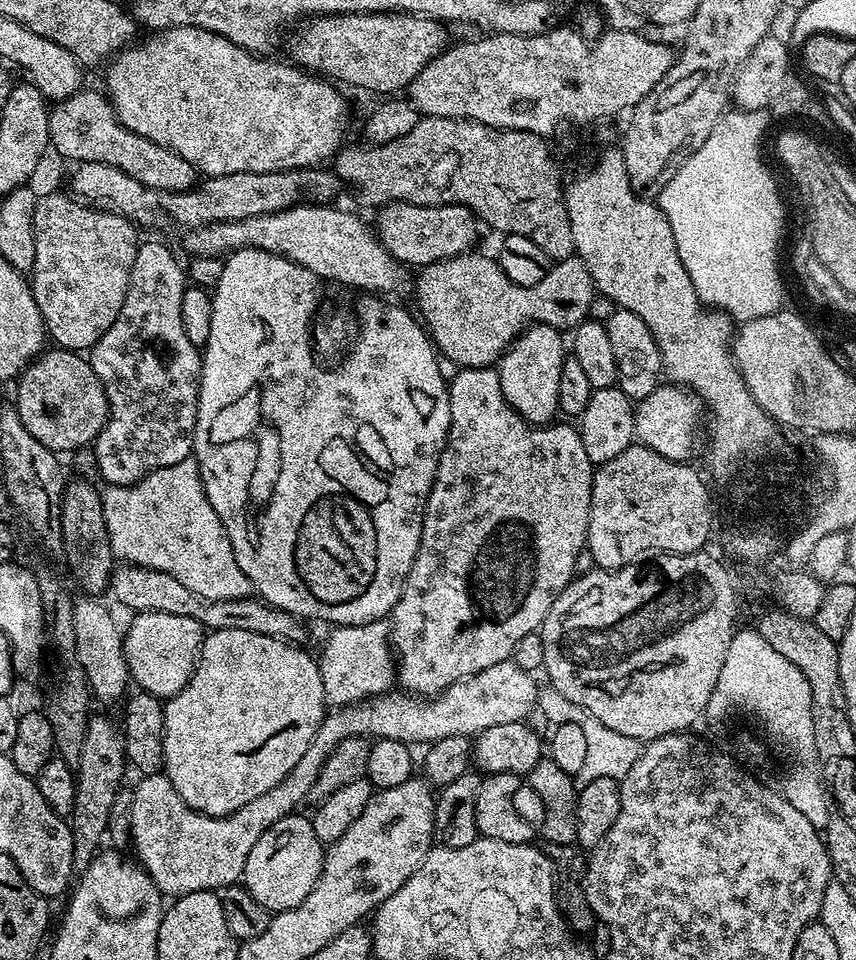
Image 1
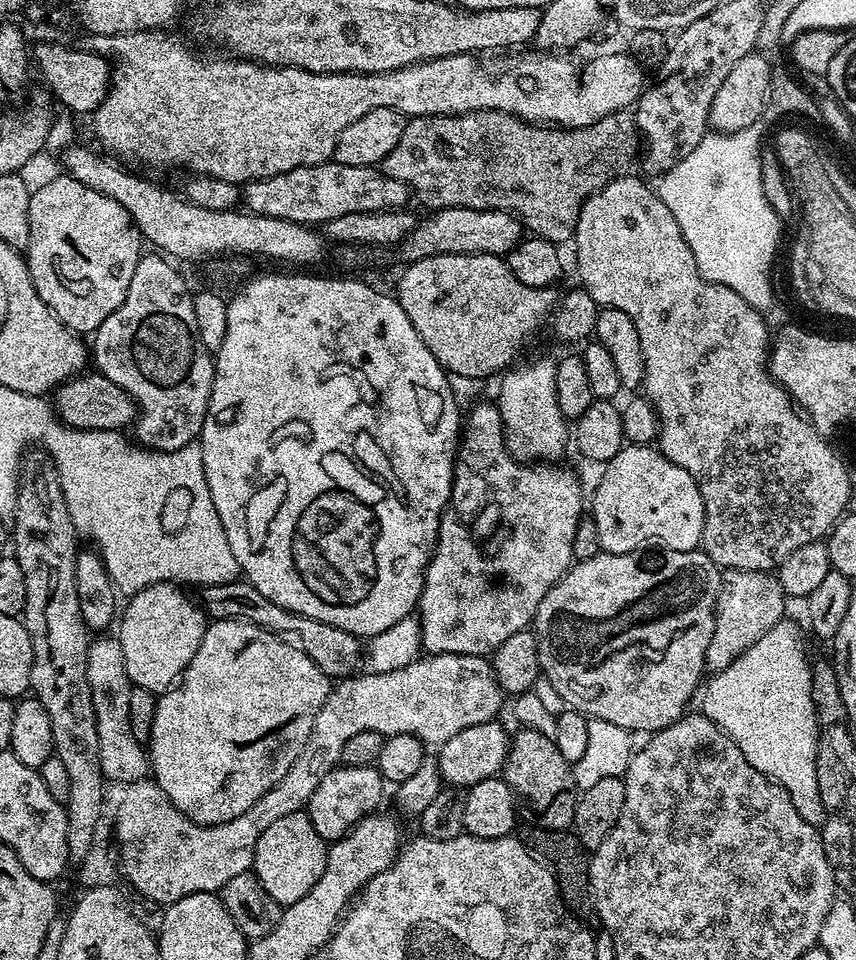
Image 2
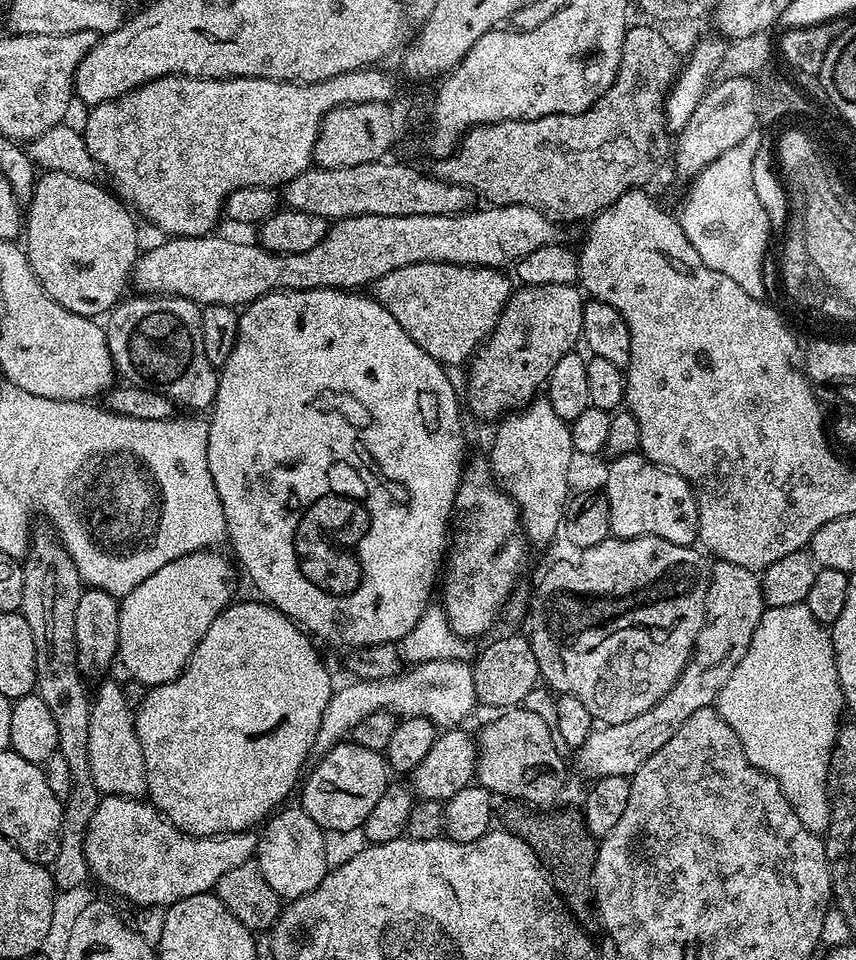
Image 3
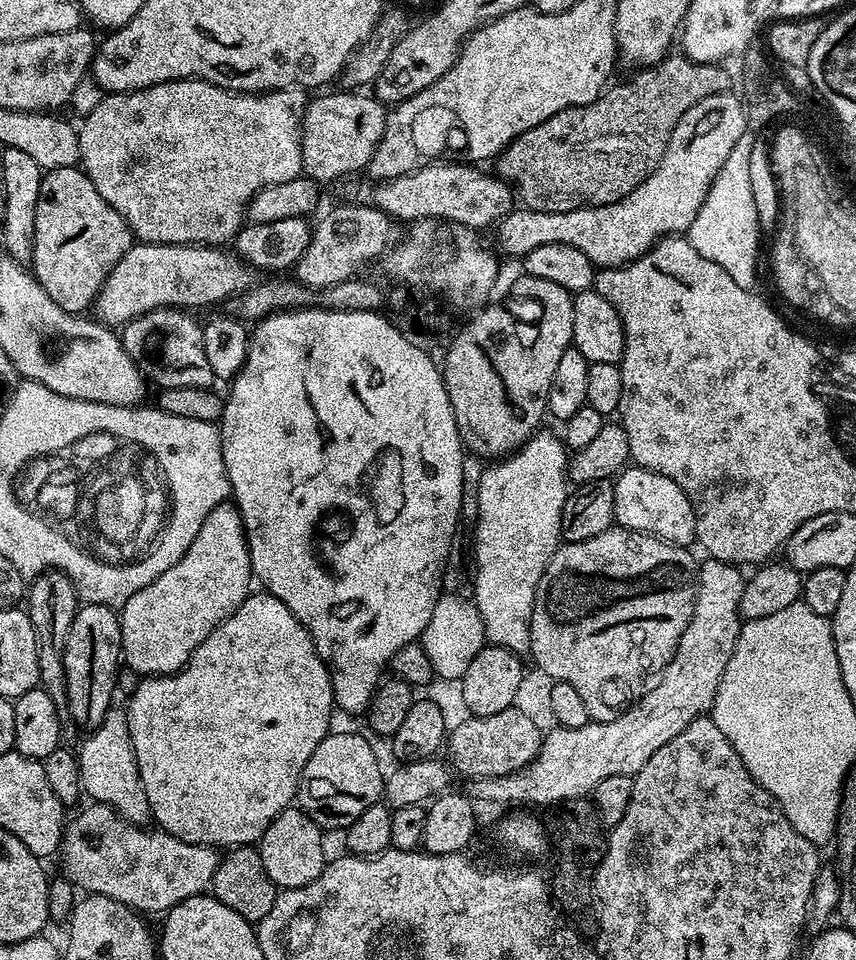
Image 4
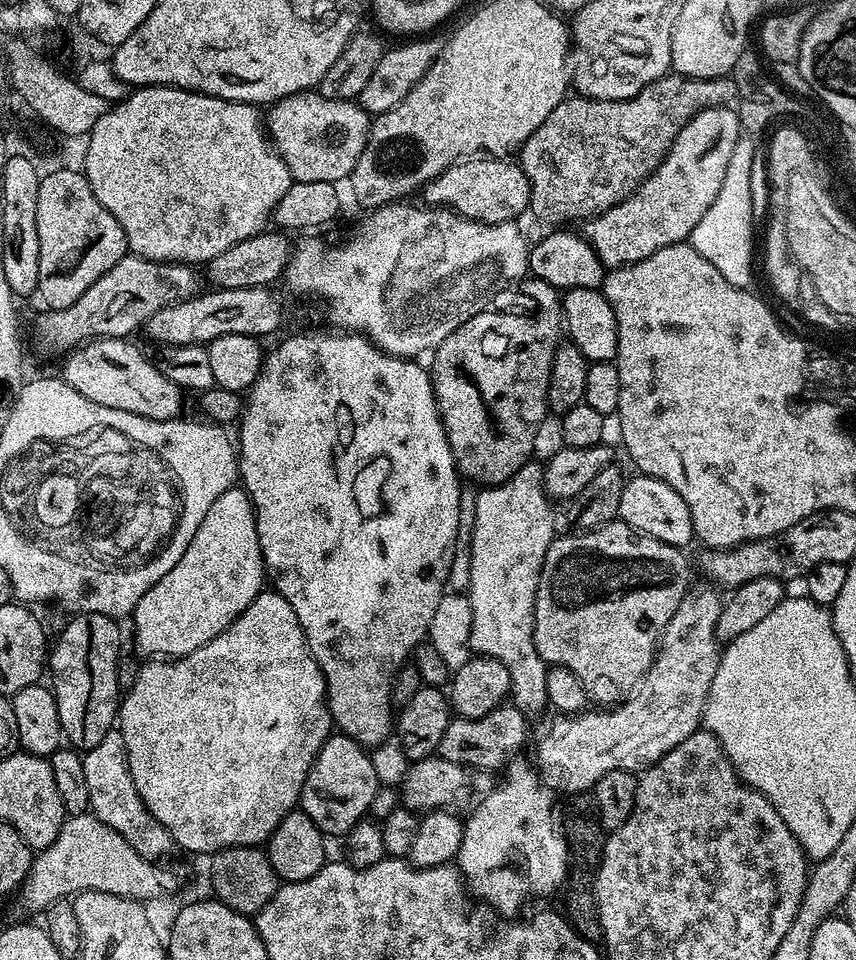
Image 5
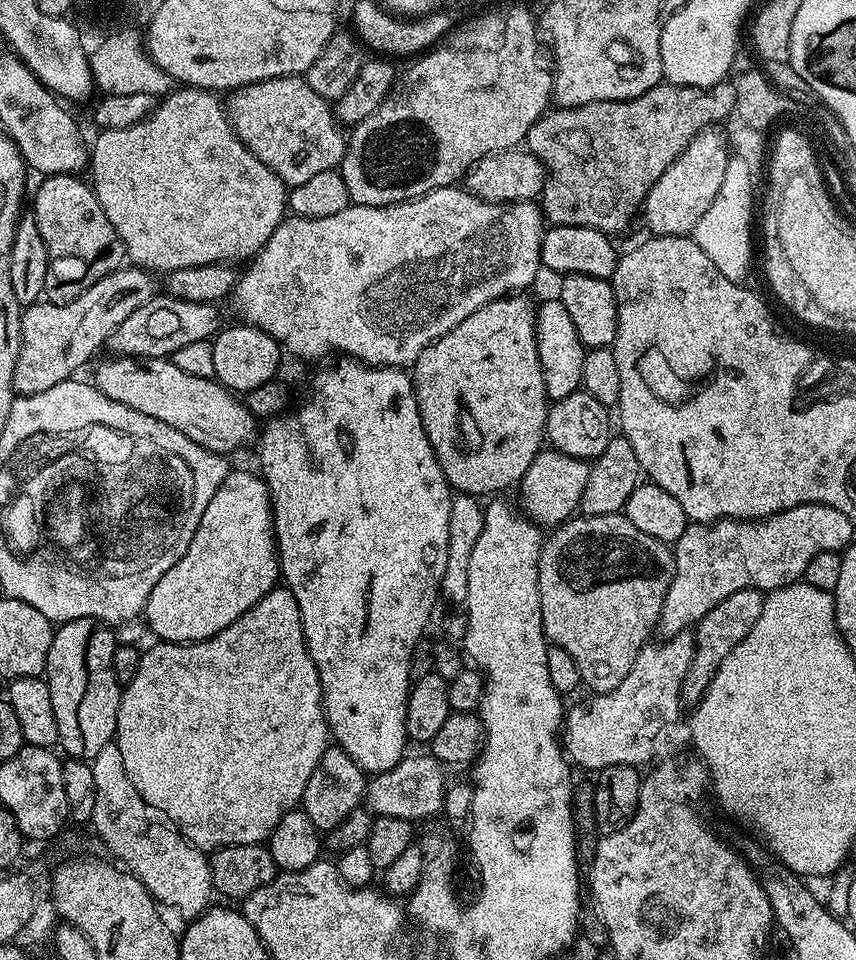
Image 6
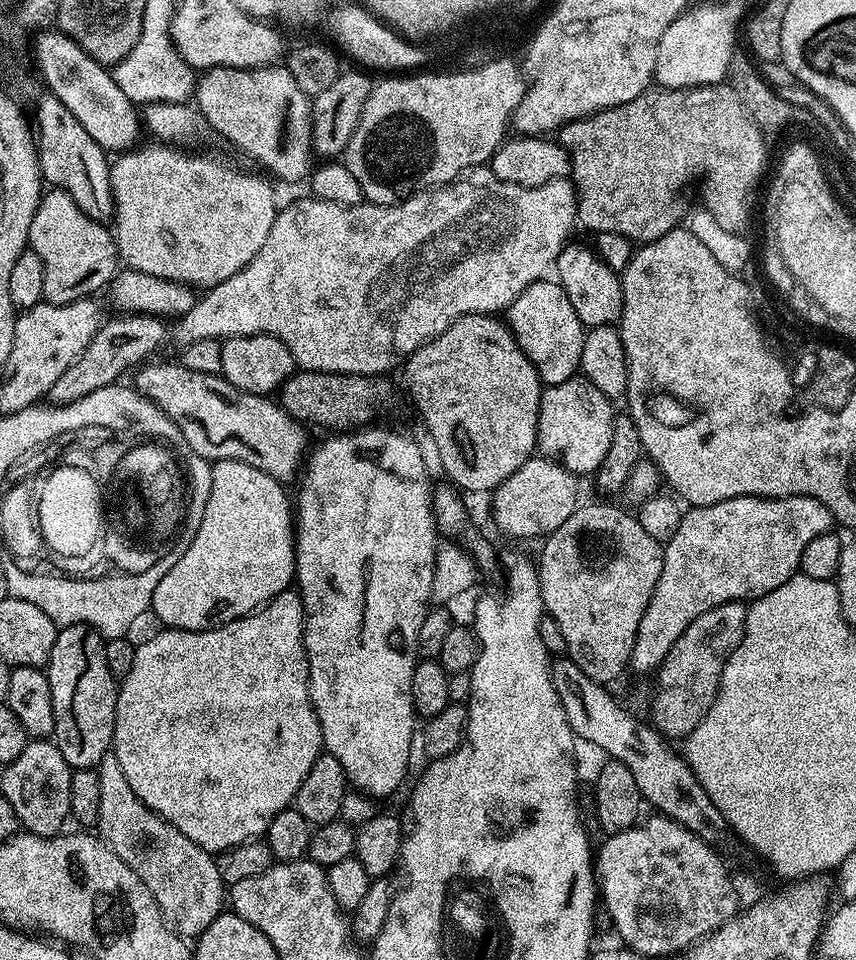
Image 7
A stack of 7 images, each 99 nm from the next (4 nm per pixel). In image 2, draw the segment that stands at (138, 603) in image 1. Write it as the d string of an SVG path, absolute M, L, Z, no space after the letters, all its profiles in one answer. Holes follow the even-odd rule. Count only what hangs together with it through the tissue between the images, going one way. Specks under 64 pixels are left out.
M243 578L234 579L229 584L210 584L201 592L204 593L198 596L199 603L212 620L245 620L273 632L282 638L282 642L290 642L290 646L302 650L302 654L330 678L347 678L357 671L356 659L362 656L361 637L338 630L338 626L299 616L282 606L274 606L270 598L258 594L256 587Z

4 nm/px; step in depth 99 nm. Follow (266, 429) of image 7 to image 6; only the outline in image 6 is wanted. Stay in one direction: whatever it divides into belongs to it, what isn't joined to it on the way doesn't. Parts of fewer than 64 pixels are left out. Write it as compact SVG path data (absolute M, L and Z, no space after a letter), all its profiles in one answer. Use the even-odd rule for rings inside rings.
M113 355L108 359L110 360L104 360L97 366L94 377L96 389L106 394L106 398L114 402L122 402L122 406L130 406L130 410L138 410L158 422L166 422L166 426L174 426L174 430L186 434L186 438L198 442L198 446L211 452L229 454L228 452L250 443L251 440L253 443L258 432L257 417L252 415L247 403L239 395L229 392L227 388L217 384L215 379L194 378L194 374L186 374L186 370L178 370L178 366L174 366L171 358Z

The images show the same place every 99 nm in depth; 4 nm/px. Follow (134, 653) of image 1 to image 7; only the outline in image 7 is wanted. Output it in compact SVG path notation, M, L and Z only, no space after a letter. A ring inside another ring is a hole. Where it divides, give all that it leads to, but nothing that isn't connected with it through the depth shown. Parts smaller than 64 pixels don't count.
M218 460L212 464L210 498L206 502L206 510L202 514L198 534L190 542L186 554L182 554L182 558L178 558L178 562L174 562L174 566L170 566L166 578L162 578L162 582L158 582L158 590L154 590L150 612L151 615L154 614L161 620L161 625L164 628L177 628L178 630L190 630L191 632L216 628L220 624L225 624L231 620L252 615L253 612L263 608L268 601L274 599L278 594L289 591L296 574L296 542L294 539L294 508L290 503L290 496L284 493L284 488L285 485L281 481L270 478L270 474L266 474L241 460Z

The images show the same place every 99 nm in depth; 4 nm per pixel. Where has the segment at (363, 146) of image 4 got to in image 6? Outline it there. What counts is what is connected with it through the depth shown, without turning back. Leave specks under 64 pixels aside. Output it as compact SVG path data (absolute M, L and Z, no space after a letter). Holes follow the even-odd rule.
M303 75L270 78L235 89L229 96L232 97L226 100L226 111L232 129L285 186L339 169L348 149L348 136L336 119L333 105L314 94Z

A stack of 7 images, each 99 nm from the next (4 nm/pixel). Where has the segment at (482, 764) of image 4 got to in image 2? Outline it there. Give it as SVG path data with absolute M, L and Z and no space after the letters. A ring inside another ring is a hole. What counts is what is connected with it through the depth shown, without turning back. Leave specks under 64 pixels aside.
M522 728L517 735L513 735L509 743L508 759L502 769L502 778L507 781L513 792L523 801L530 804L531 808L540 813L539 825L552 831L567 831L573 822L574 806L577 805L578 789L573 776L573 765L558 751L552 738L540 734L532 728Z

